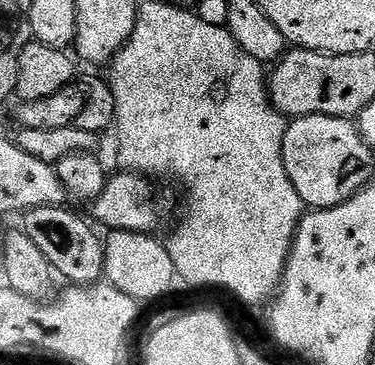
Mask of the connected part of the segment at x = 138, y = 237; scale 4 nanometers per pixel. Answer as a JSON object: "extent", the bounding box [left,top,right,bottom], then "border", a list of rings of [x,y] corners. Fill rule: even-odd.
{"extent":[103,229,178,302],"border":[[[117,229],[107,234],[103,242],[105,251],[105,267],[103,276],[109,285],[122,291],[124,296],[132,296],[136,302],[156,301],[159,297],[164,297],[172,289],[172,284],[177,284],[178,278],[174,259],[170,259],[170,251],[163,240],[146,233],[135,233],[134,231],[122,231]]]}

